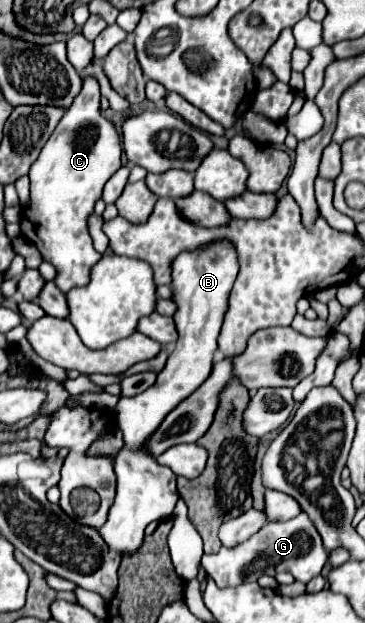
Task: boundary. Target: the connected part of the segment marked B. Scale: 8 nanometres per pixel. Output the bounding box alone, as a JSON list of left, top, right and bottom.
[101,243,237,555]

